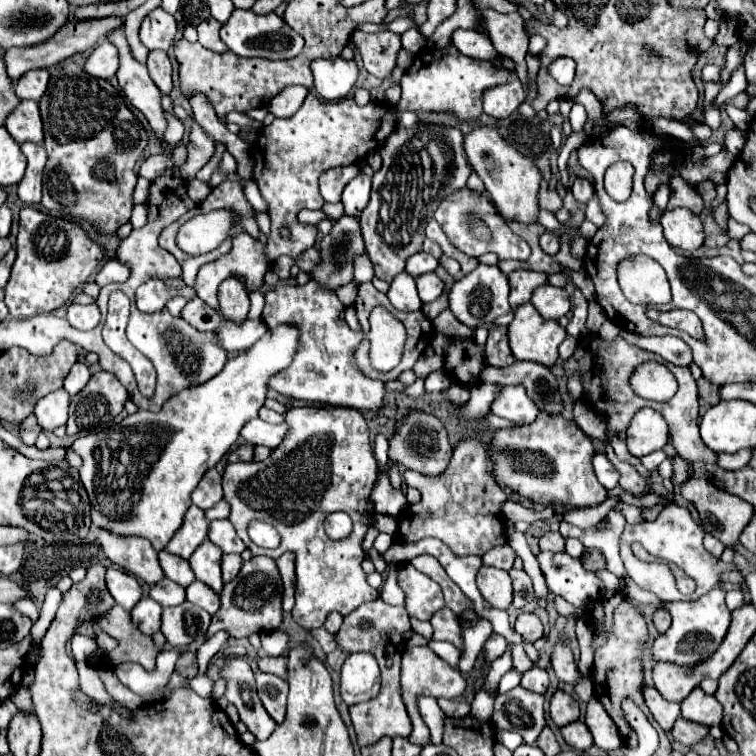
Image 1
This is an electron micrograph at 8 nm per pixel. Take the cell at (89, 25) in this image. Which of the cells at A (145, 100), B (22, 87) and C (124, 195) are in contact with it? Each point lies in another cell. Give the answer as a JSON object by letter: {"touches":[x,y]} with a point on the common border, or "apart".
{"A":{"touches":[112,30]},"B":{"touches":[30,70]},"C":{"touches":[59,63]}}

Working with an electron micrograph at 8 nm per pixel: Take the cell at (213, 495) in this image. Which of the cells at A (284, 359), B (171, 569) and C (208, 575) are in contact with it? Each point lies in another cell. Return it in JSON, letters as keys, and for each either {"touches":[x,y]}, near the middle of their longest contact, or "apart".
{"A":{"touches":[197,483]},"B":"apart","C":"apart"}

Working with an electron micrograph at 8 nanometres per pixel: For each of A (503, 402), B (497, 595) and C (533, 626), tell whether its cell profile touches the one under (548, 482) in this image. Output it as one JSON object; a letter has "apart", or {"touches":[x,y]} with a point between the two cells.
{"A":{"touches":[530,422]},"B":"apart","C":"apart"}

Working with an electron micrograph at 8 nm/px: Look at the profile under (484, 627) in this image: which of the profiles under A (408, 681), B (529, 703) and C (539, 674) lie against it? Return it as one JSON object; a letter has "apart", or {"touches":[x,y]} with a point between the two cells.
{"A":{"touches":[460,672]},"B":"apart","C":"apart"}

